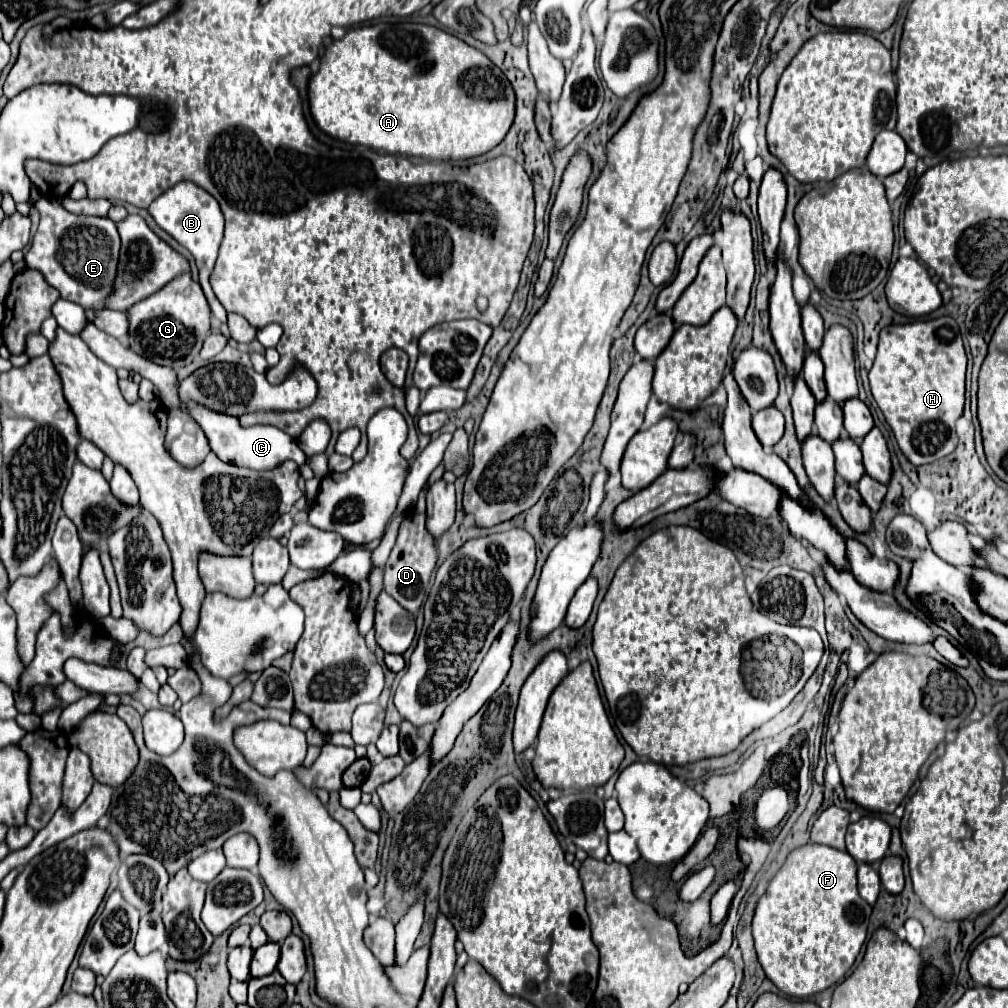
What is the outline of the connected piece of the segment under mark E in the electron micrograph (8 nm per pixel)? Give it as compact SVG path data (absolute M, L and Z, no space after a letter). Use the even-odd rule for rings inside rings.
M40 198L34 202L40 212L40 224L26 252L26 266L44 274L64 300L76 302L88 310L104 310L106 300L114 292L114 280L120 258L120 236L110 218L78 216L62 208L58 200Z

